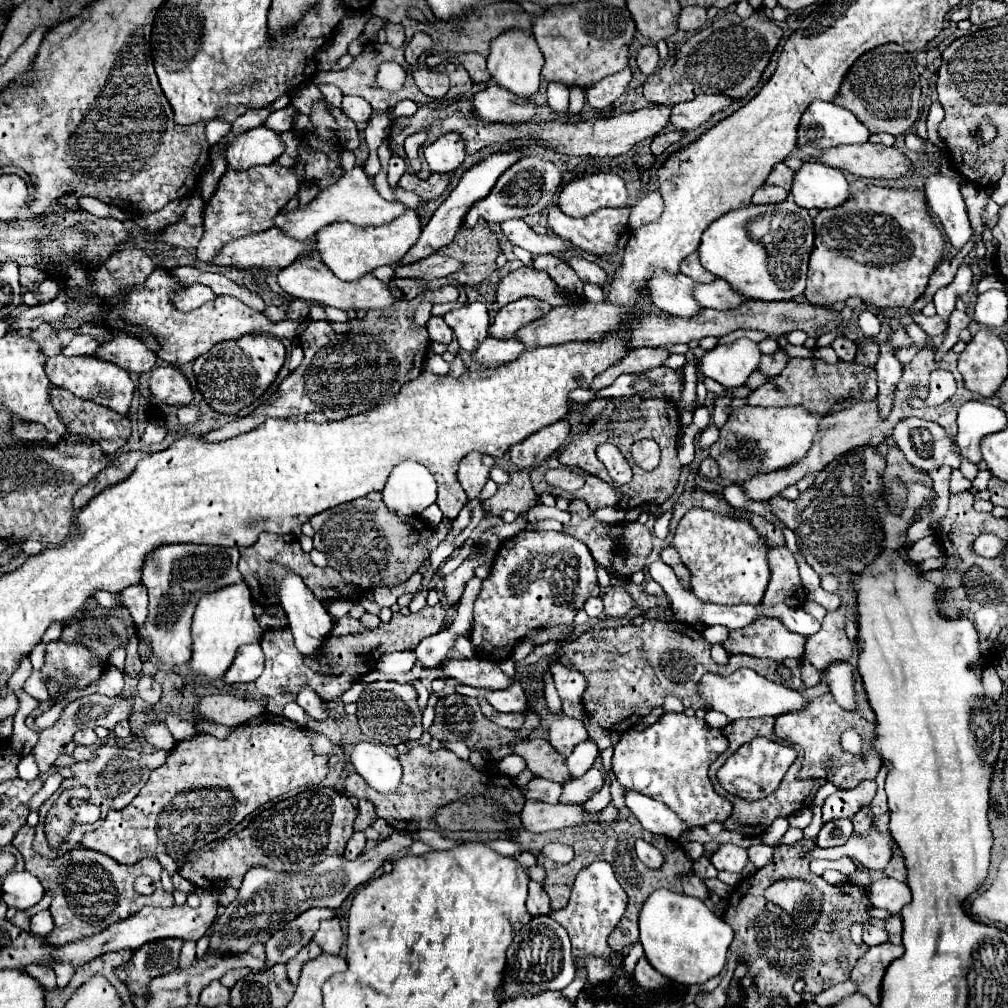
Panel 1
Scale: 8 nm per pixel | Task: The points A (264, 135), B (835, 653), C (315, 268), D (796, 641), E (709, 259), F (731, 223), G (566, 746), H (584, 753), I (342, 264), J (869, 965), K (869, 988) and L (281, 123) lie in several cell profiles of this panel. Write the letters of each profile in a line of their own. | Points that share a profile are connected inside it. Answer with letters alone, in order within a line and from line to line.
A
B
C
D
E F
G
H
I
J K
L

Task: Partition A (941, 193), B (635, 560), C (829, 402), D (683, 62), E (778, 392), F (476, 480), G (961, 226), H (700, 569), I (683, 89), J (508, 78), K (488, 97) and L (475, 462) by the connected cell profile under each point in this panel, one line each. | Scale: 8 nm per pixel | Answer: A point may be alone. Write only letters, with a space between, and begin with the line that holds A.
A G
B
C E
D I
F L
H
J
K

